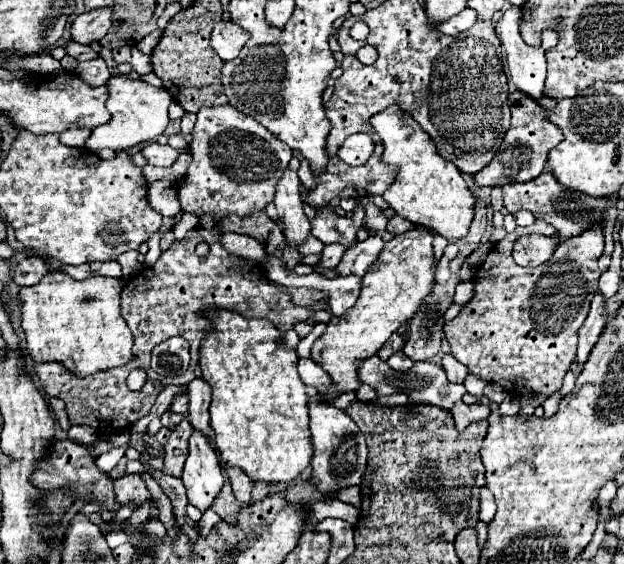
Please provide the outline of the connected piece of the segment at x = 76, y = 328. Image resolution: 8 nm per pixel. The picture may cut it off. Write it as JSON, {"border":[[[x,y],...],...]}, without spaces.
{"border":[[[49,272],[39,284],[19,288],[21,328],[27,336],[25,352],[35,362],[61,362],[77,376],[127,364],[133,358],[133,334],[119,312],[122,281],[103,276],[73,280],[63,272]]]}

